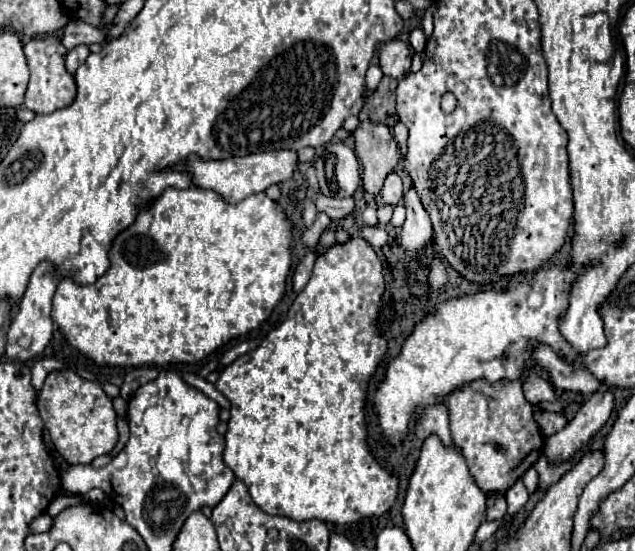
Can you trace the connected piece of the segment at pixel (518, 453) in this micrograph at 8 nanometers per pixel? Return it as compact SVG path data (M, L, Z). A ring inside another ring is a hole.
M476 379L474 383L466 383L466 387L458 387L458 391L452 391L446 397L446 405L450 411L452 439L462 447L472 477L486 493L500 493L496 503L488 507L486 519L502 519L506 513L504 493L536 463L542 453L544 437L532 417L534 405L524 399L520 381L508 379L500 379L498 383Z

